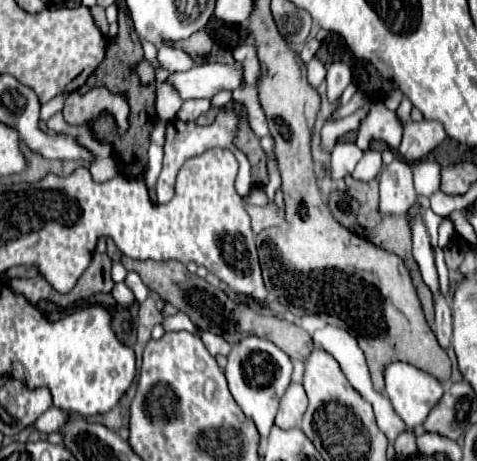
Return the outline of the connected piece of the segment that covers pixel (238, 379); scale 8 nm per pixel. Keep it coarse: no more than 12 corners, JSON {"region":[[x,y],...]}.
{"region":[[264,337],[230,349],[224,375],[260,439],[290,385],[290,357]]}

